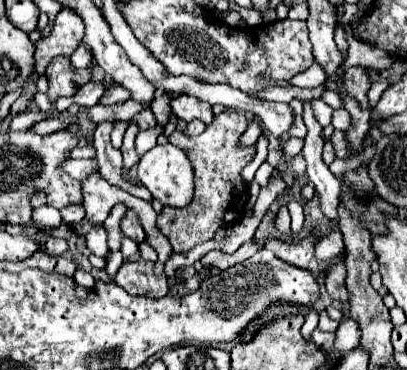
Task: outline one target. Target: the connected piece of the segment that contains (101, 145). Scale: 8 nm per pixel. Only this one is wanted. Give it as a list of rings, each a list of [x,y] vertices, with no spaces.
[[[102,122],[94,130],[94,148],[96,148],[96,160],[100,164],[102,178],[108,180],[112,186],[122,188],[124,192],[128,192],[136,198],[152,202],[152,196],[150,196],[150,192],[146,192],[146,188],[124,180],[124,176],[122,176],[122,154],[110,142],[112,126],[114,126],[114,122]]]

